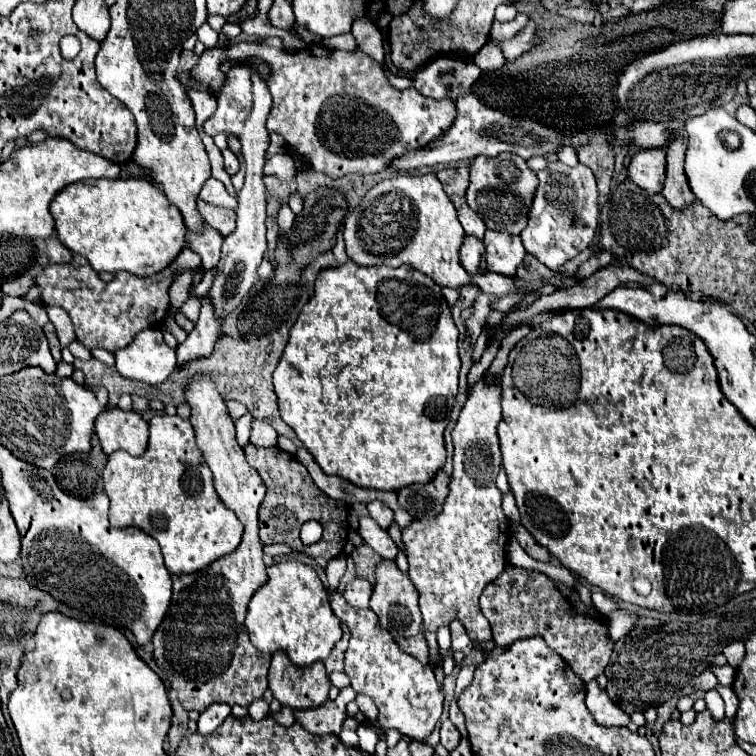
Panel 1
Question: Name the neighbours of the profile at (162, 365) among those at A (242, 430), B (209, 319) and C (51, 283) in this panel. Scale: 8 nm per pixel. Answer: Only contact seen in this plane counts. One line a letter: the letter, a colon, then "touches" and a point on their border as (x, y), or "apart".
A: apart
B: touches (176, 357)
C: touches (135, 335)

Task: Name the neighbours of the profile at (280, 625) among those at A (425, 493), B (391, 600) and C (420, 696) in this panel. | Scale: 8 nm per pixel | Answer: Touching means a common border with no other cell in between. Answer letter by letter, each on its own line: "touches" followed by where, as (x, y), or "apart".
A: apart
B: apart
C: touches (333, 611)

